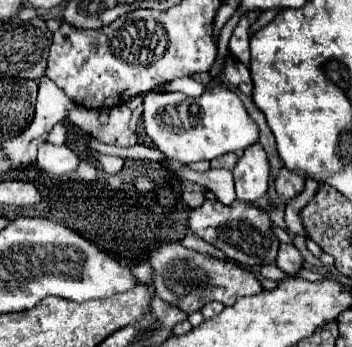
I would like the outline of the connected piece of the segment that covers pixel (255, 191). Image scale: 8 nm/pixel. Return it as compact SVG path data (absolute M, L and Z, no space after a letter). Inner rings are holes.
M260 143L250 145L232 173L234 173L236 195L240 201L256 203L258 199L262 199L268 191L268 181L270 181L270 167L262 145Z

